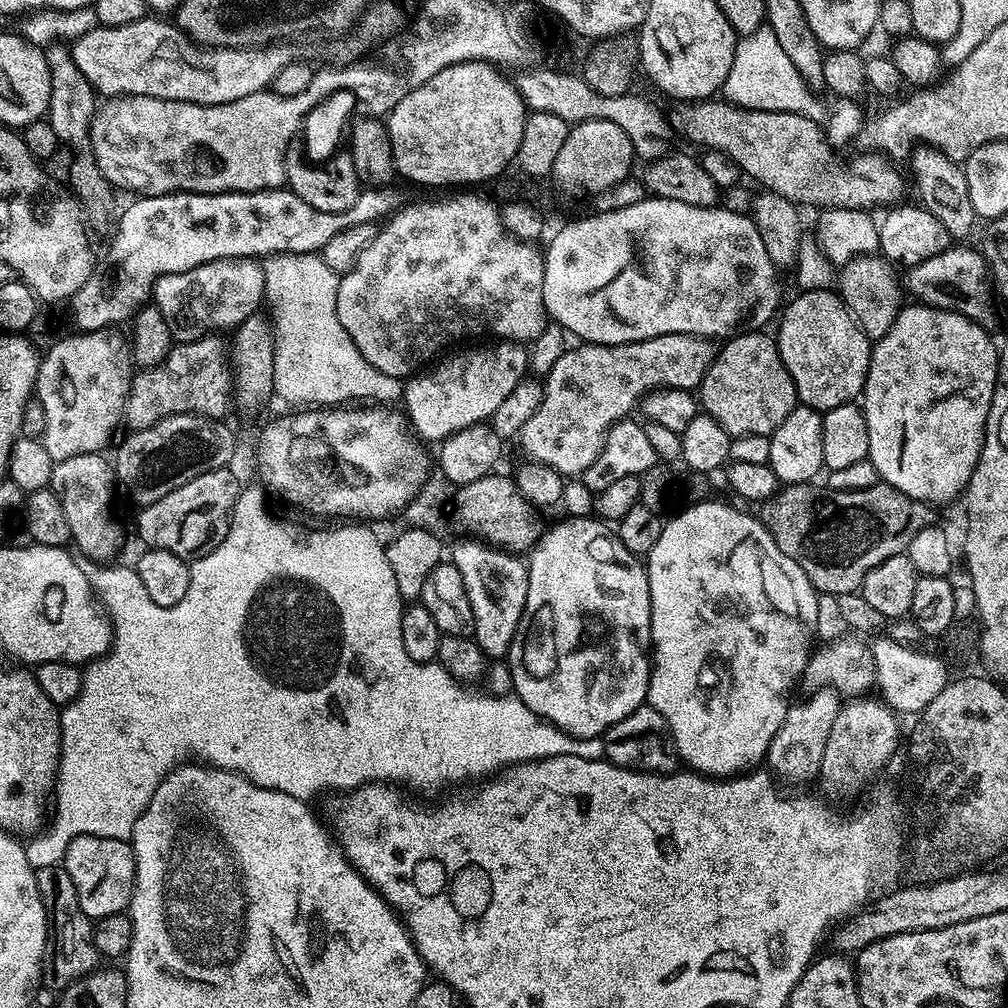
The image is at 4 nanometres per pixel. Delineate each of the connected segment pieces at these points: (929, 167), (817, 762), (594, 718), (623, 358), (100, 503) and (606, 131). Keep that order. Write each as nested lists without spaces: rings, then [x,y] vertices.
[[[923,142],[915,145],[916,149],[912,152],[912,176],[910,172],[910,180],[916,183],[916,192],[919,203],[922,207],[934,214],[934,218],[938,218],[938,222],[942,222],[942,226],[946,226],[946,230],[954,238],[964,236],[972,227],[978,223],[978,217],[974,210],[974,202],[970,202],[970,186],[966,186],[966,174],[963,167],[957,161],[953,160],[951,155],[943,147],[925,144]]]
[[[832,688],[815,689],[801,704],[793,703],[789,707],[782,726],[778,726],[778,734],[774,734],[770,742],[766,757],[767,771],[781,785],[808,784],[811,780],[813,783],[819,777],[826,738],[830,738],[830,726],[834,726],[834,718],[838,718],[841,707],[842,697]]]
[[[586,517],[564,518],[561,524],[547,529],[544,535],[536,541],[526,560],[528,570],[528,589],[526,590],[526,606],[522,618],[516,627],[512,644],[508,647],[506,663],[508,672],[512,675],[512,688],[515,699],[523,702],[536,716],[541,716],[555,728],[560,728],[567,734],[580,740],[592,740],[603,737],[610,726],[622,722],[626,714],[639,708],[648,698],[648,674],[650,671],[650,645],[652,643],[652,623],[650,622],[650,586],[648,574],[641,557],[626,548],[616,534],[608,533],[609,525],[603,519]]]
[[[666,334],[642,342],[629,344],[581,343],[580,348],[569,347],[546,375],[543,381],[544,397],[534,410],[530,422],[522,426],[518,442],[533,459],[558,470],[565,478],[579,477],[594,462],[602,446],[604,435],[618,420],[625,419],[631,408],[635,409],[644,397],[655,388],[699,389],[706,370],[714,362],[718,351],[715,339],[690,334]]]
[[[91,452],[90,454],[74,454],[74,458],[57,460],[52,475],[51,489],[57,492],[62,502],[62,510],[66,510],[66,522],[70,522],[71,543],[77,544],[79,555],[89,556],[97,562],[112,562],[124,544],[124,528],[116,521],[112,513],[112,484],[114,488],[114,464],[107,455]]]
[[[591,120],[590,122],[582,122],[581,124],[573,124],[568,129],[568,137],[562,146],[562,151],[558,153],[557,160],[554,161],[552,167],[551,183],[556,183],[556,188],[564,196],[569,196],[572,200],[584,200],[594,198],[598,194],[602,194],[602,190],[610,190],[610,186],[614,186],[618,182],[629,179],[632,168],[632,160],[634,161],[634,153],[630,146],[630,138],[626,138],[626,134],[618,126],[614,126],[614,122],[602,122],[601,120]]]

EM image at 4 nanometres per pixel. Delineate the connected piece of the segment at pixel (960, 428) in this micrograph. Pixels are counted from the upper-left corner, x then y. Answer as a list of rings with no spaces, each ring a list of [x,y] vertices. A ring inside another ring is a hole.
[[[912,302],[909,308],[908,306],[909,304],[901,307],[896,321],[890,326],[890,330],[887,330],[884,337],[872,344],[872,357],[870,358],[870,366],[868,367],[862,393],[864,417],[866,418],[866,426],[870,430],[868,459],[871,460],[873,466],[878,470],[880,480],[883,483],[902,490],[902,494],[906,494],[915,500],[921,500],[924,504],[939,506],[939,504],[950,503],[955,496],[957,499],[964,489],[967,488],[970,478],[976,469],[976,463],[984,445],[984,431],[988,421],[990,402],[994,398],[994,390],[996,389],[996,376],[1000,373],[998,344],[995,344],[988,337],[991,336],[989,329],[974,323],[973,320],[966,318],[962,314],[951,312],[945,308],[931,308],[930,305],[919,302]]]

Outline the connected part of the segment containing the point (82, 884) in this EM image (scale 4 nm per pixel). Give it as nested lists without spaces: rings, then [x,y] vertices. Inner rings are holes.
[[[79,836],[66,846],[62,861],[70,882],[78,894],[78,906],[95,922],[106,918],[106,914],[118,914],[132,903],[132,891],[136,885],[136,859],[128,840],[105,836]]]

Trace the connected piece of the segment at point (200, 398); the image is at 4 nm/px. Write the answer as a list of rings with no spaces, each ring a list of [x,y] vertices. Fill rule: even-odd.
[[[219,335],[200,340],[173,343],[162,363],[137,371],[132,377],[124,408],[123,423],[129,433],[150,430],[167,416],[205,416],[207,420],[223,421],[230,408],[230,366],[226,361],[226,344]]]

